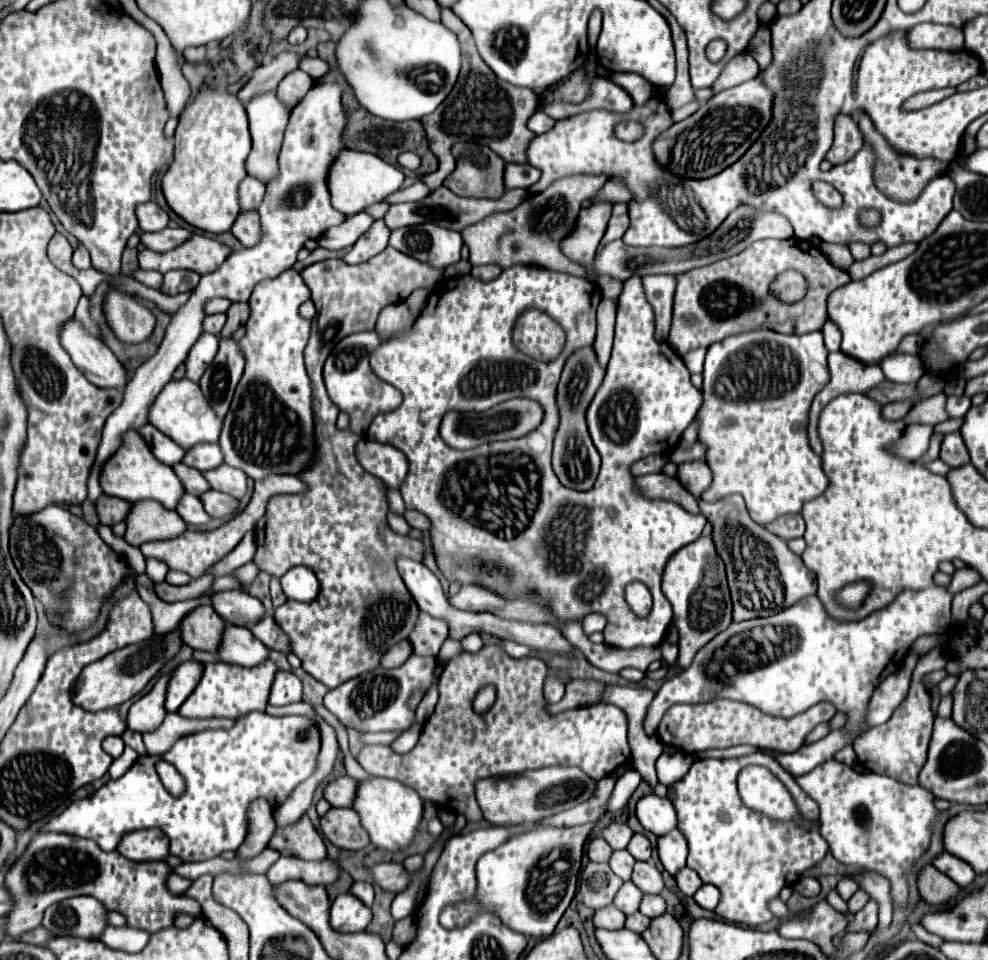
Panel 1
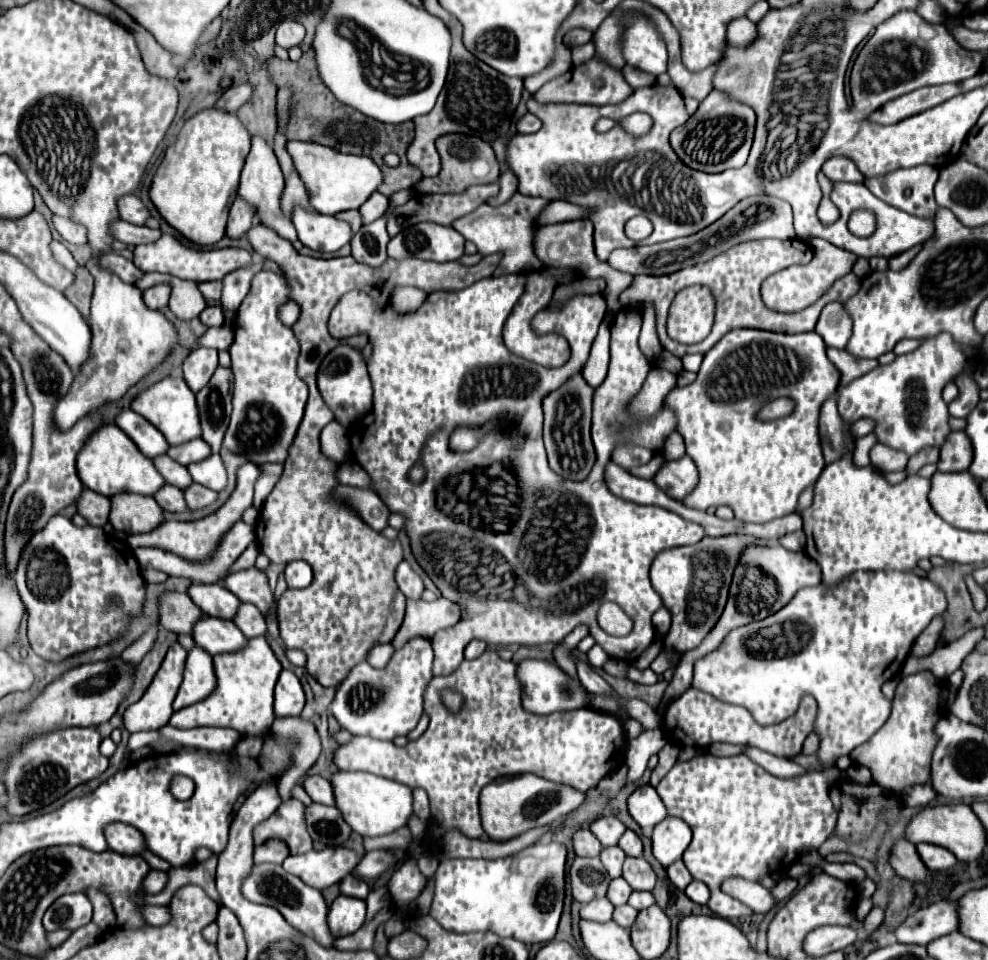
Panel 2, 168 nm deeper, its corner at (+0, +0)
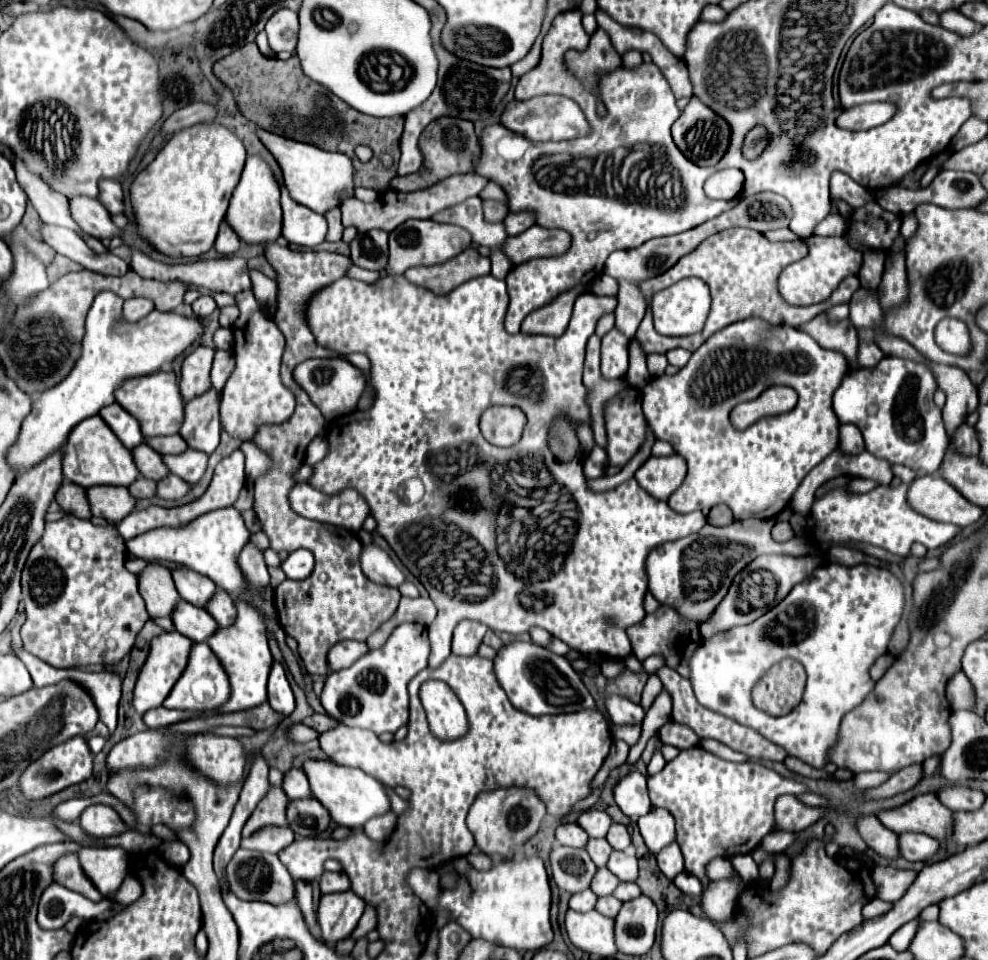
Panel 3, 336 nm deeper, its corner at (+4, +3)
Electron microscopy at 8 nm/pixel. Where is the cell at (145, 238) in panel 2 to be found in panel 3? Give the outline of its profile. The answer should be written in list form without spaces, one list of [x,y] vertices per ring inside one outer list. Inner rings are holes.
[[[74,197],[70,201],[70,211],[74,221],[82,227],[82,231],[86,231],[96,239],[106,239],[106,237],[112,239],[112,237],[120,237],[122,233],[122,229],[114,225],[106,207],[96,199]]]

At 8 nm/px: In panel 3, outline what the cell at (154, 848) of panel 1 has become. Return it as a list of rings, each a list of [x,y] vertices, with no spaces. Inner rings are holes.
[[[92,805],[80,815],[80,825],[86,833],[98,839],[118,837],[122,835],[128,825],[122,821],[122,817],[108,805]]]

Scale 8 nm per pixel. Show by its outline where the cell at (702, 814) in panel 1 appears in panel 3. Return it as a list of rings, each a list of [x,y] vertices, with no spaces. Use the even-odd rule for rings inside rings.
[[[692,747],[680,751],[658,775],[648,777],[648,793],[654,807],[668,809],[674,815],[684,867],[708,889],[706,867],[712,859],[752,853],[768,833],[778,829],[774,817],[776,799],[786,793],[800,797],[810,793],[810,789],[802,781],[784,777],[760,763],[732,763]]]

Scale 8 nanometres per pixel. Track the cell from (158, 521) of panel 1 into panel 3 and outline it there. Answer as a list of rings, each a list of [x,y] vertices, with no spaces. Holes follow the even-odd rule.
[[[90,487],[86,489],[94,517],[120,523],[136,509],[136,499],[124,487]]]

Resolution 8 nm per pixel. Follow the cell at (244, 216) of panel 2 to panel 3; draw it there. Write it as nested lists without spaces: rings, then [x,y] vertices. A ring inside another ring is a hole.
[[[224,221],[222,225],[220,225],[220,231],[218,231],[218,237],[216,237],[216,251],[220,253],[220,255],[232,255],[232,253],[236,253],[238,251],[238,247],[240,247],[240,237],[238,237],[238,233]]]

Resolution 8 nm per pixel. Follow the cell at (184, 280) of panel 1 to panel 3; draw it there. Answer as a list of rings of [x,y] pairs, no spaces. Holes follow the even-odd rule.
[[[132,297],[124,303],[124,319],[126,321],[138,321],[144,315],[148,315],[154,309],[154,303],[146,297]]]

